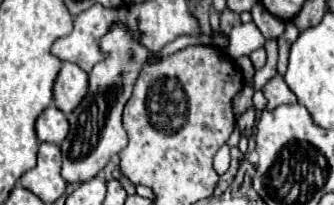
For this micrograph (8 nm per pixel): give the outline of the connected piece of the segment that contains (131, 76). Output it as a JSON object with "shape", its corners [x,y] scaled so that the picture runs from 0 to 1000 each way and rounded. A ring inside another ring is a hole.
{"shape":[[[335,102],[323,161],[299,180],[299,249],[311,259],[311,298],[287,307],[263,356],[263,454],[240,512],[204,551],[210,639],[198,688],[180,698],[186,863],[204,902],[240,902],[287,863],[293,834],[305,834],[317,795],[377,717],[383,659],[365,620],[365,532],[395,463],[425,327],[443,278],[455,278],[443,229],[407,200],[407,171],[383,141],[383,122],[371,122],[371,102]]]}

